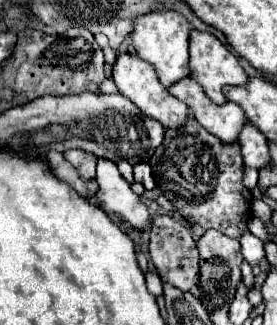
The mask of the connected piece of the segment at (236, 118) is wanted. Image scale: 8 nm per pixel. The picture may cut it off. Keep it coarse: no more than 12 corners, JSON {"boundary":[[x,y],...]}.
{"boundary":[[184,78],[170,92],[224,144],[238,140],[244,110],[210,102],[202,86]]}

